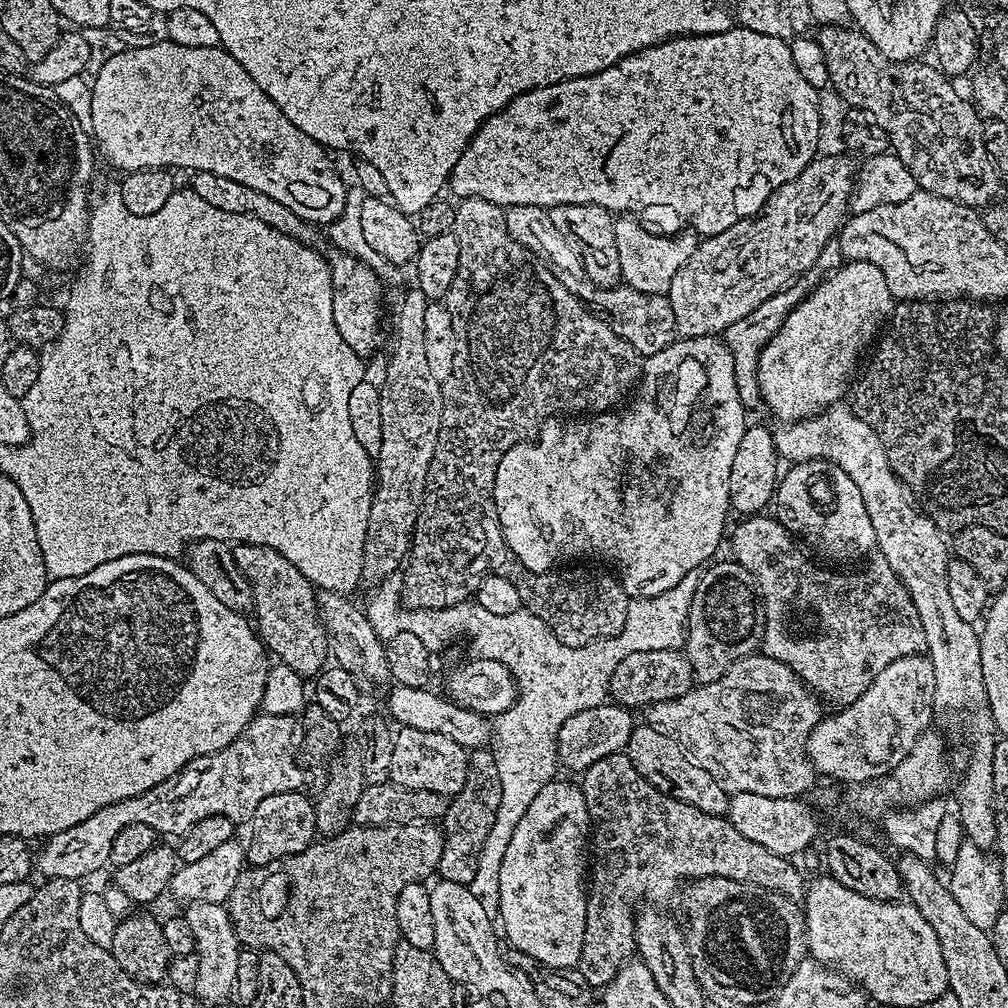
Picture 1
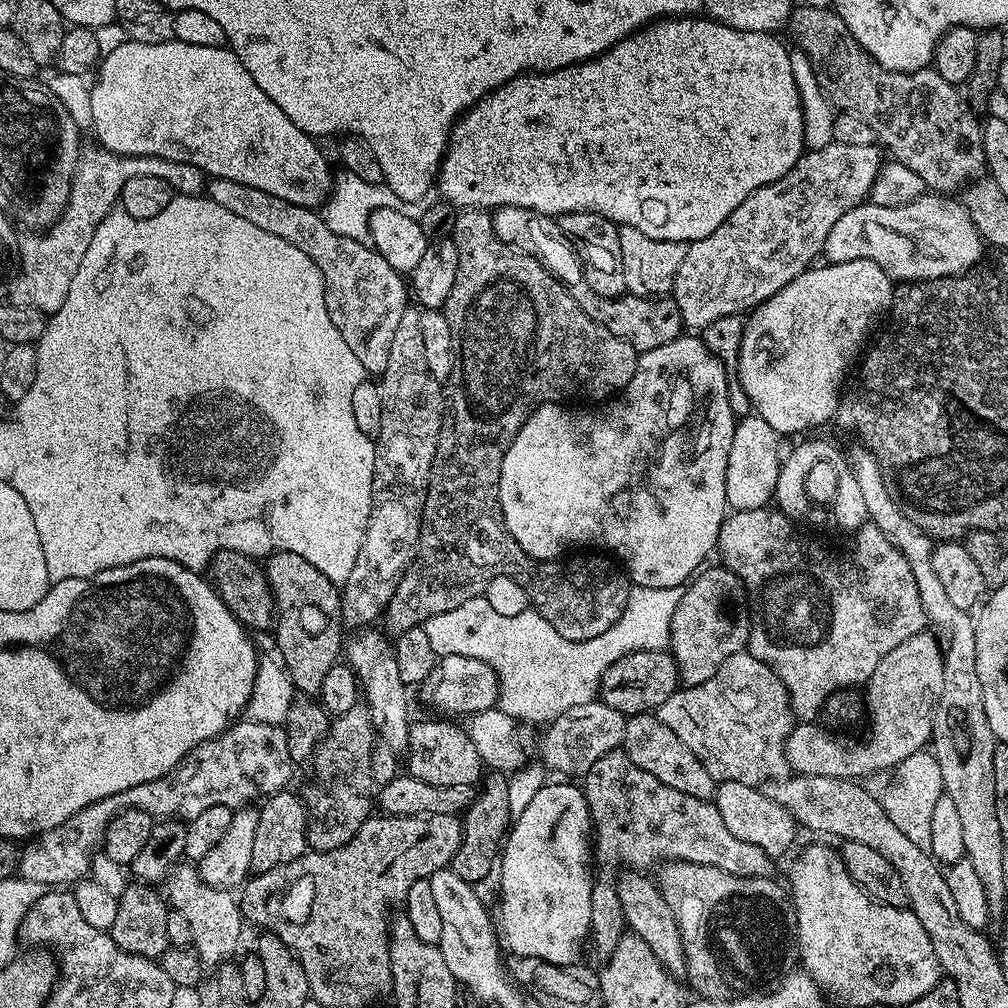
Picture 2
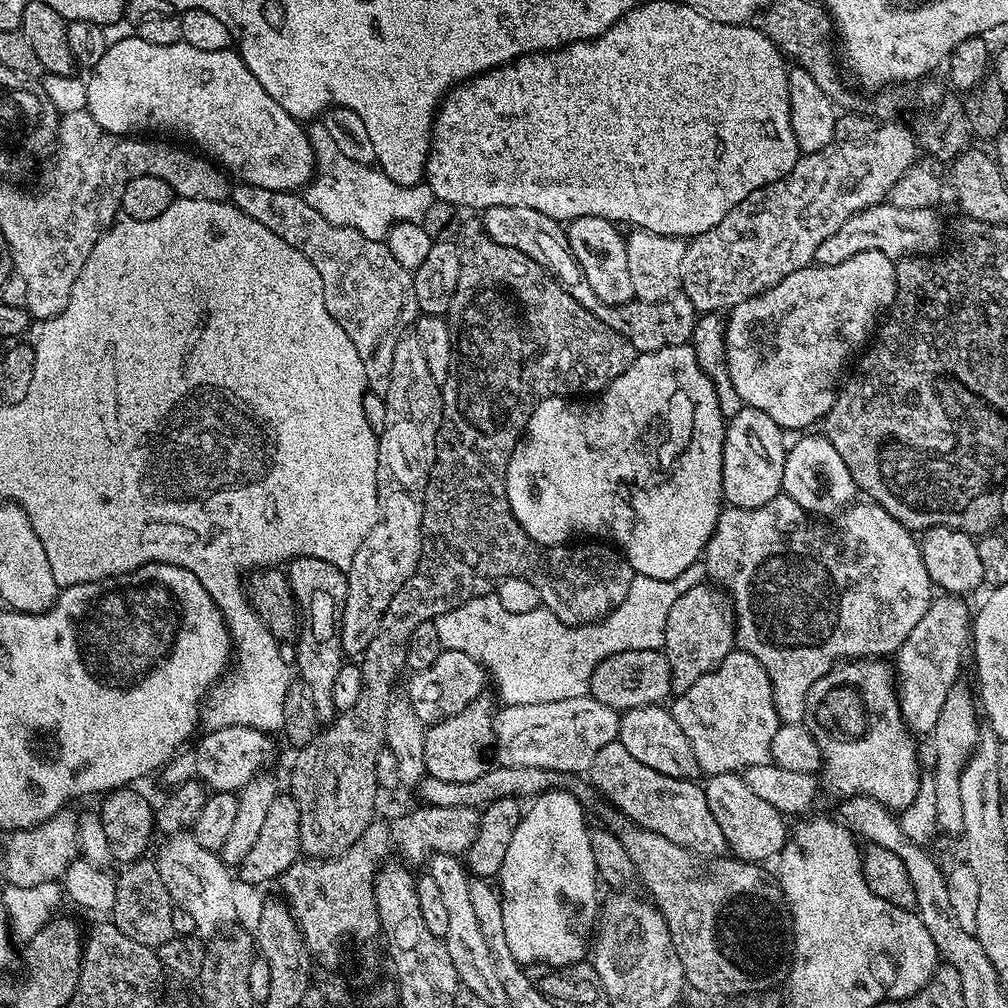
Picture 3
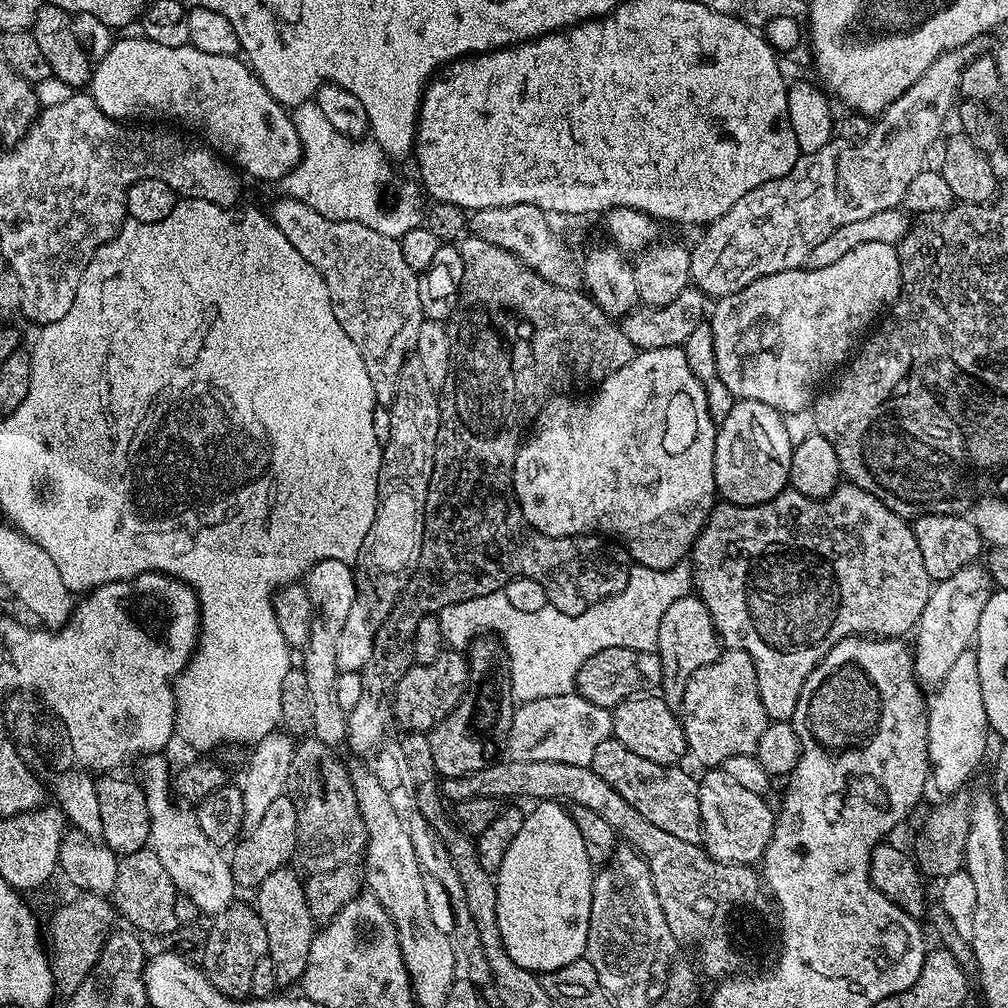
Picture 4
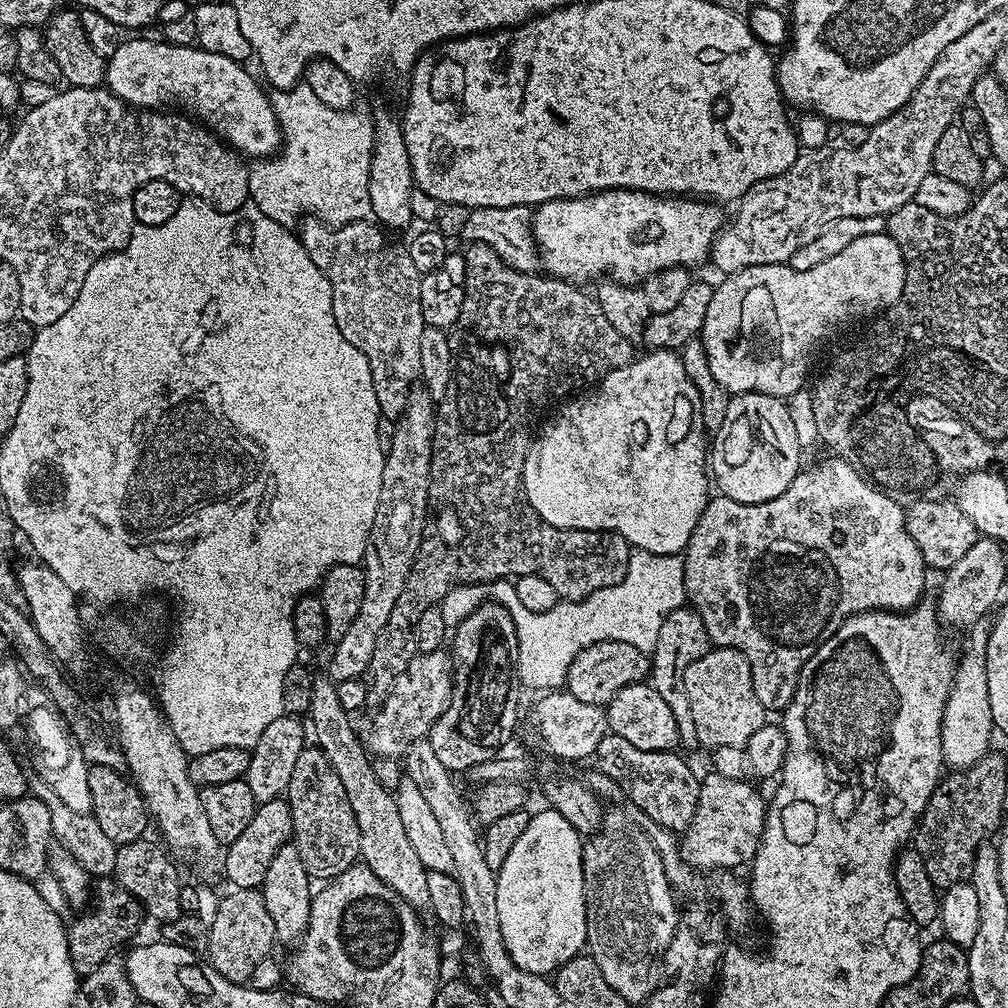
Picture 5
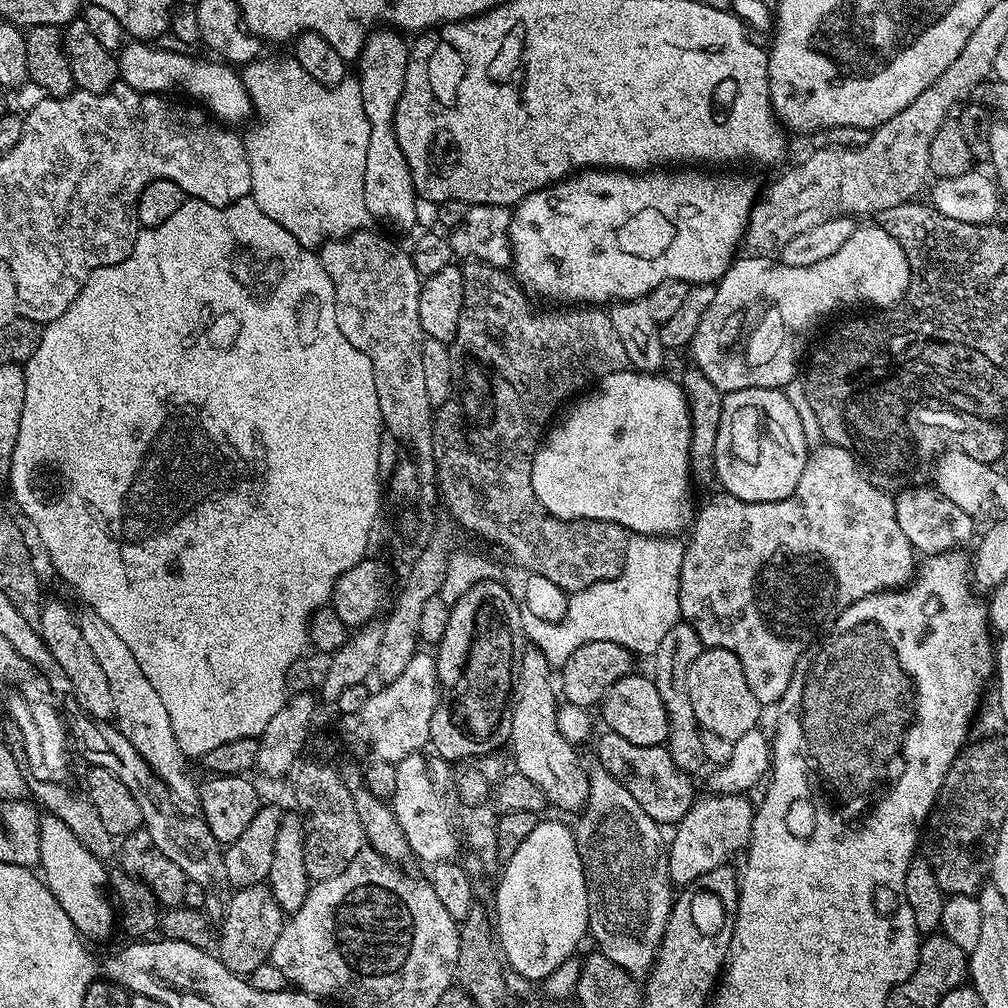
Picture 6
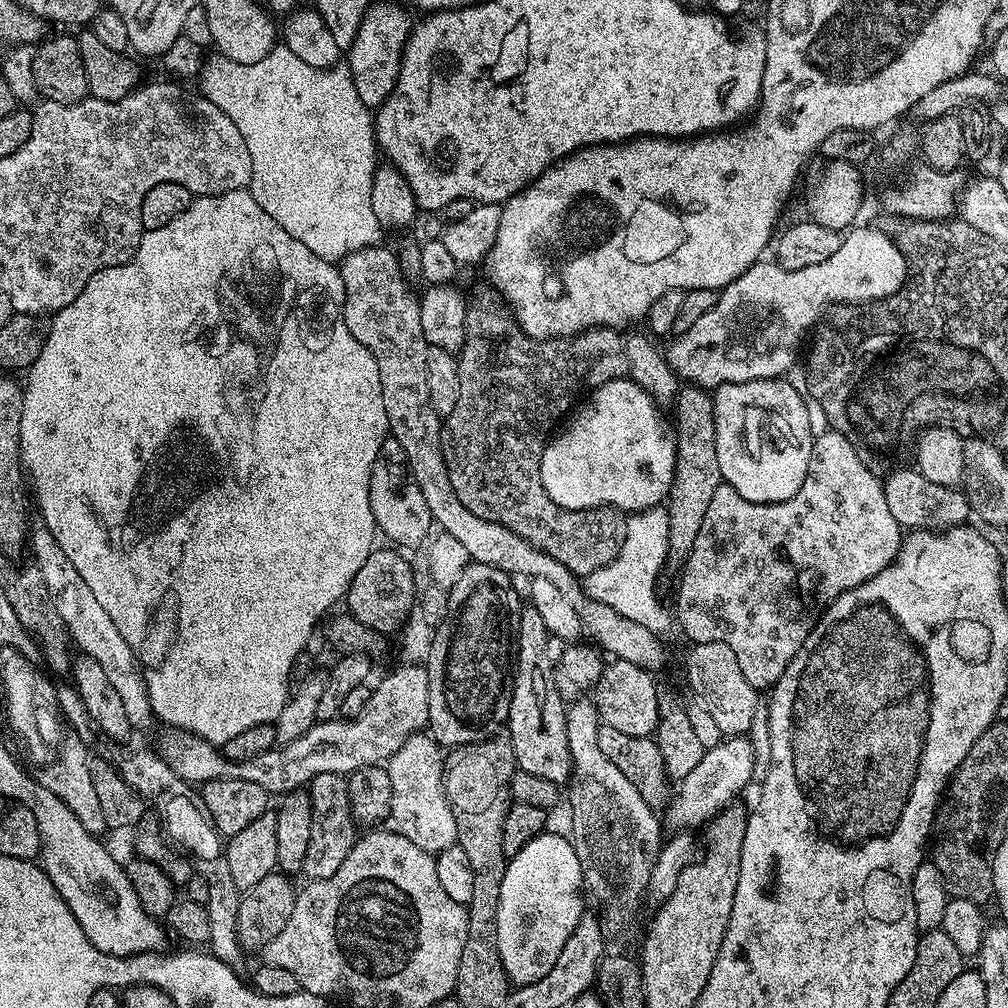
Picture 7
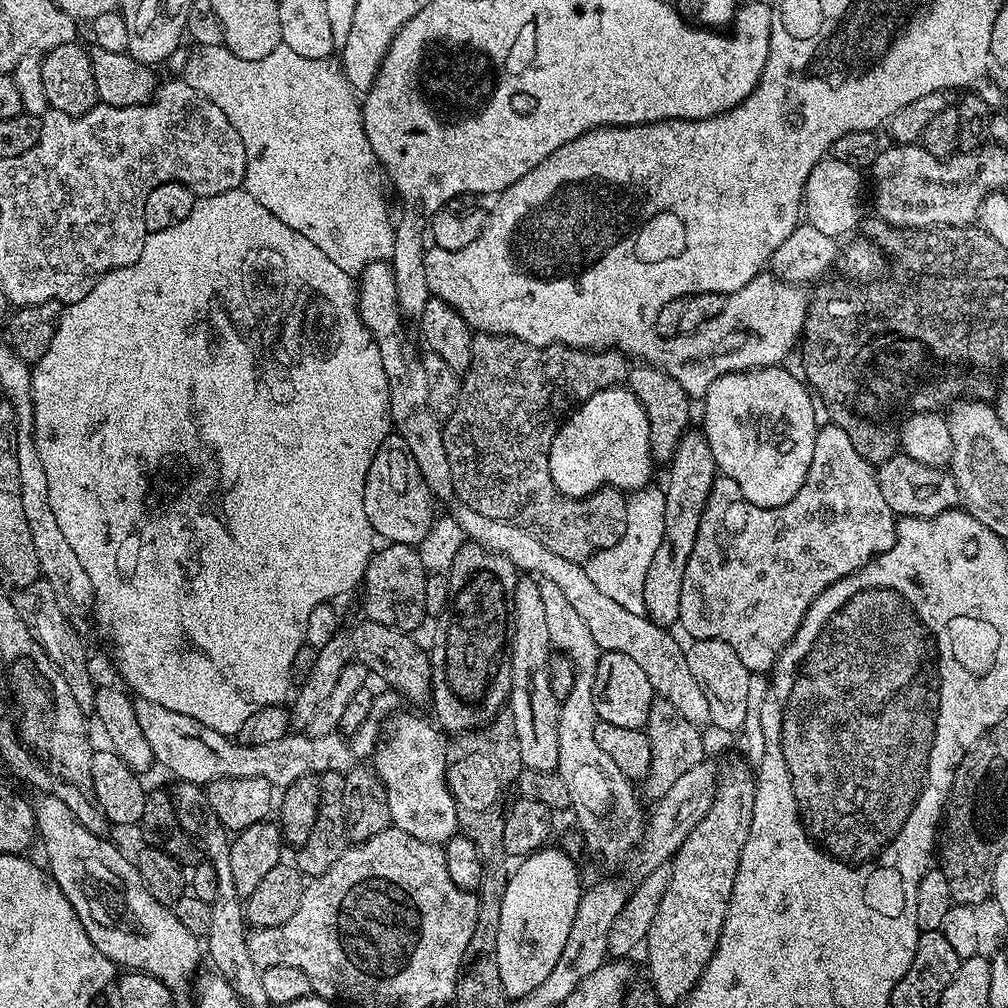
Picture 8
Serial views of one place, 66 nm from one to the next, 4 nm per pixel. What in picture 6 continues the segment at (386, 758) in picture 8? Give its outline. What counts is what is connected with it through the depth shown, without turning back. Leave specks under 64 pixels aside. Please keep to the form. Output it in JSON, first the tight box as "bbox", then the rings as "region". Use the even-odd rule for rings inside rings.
{"bbox":[390,754,458,866],"region":[[[420,754],[407,756],[396,763],[396,773],[394,774],[394,794],[390,797],[392,812],[398,818],[398,826],[402,826],[402,834],[406,834],[406,842],[410,846],[412,856],[415,859],[425,860],[428,866],[442,862],[443,860],[451,860],[457,854],[456,840],[458,844],[458,834],[454,829],[454,822],[448,818],[448,812],[444,809],[444,804],[440,801],[438,785],[432,776],[426,771],[425,757]]]}

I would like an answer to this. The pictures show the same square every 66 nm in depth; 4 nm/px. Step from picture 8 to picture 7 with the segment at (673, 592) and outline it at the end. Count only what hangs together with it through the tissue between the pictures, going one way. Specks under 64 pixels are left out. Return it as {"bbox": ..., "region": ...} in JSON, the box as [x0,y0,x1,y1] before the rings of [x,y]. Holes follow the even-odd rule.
{"bbox":[666,383,722,569],"region":[[[681,383],[680,391],[676,394],[676,424],[674,420],[674,437],[676,442],[676,465],[673,472],[673,484],[666,497],[668,510],[668,563],[669,569],[679,569],[684,559],[694,546],[694,538],[698,538],[698,530],[702,530],[702,518],[706,518],[706,510],[710,507],[710,498],[714,498],[714,490],[722,482],[722,470],[718,466],[718,446],[714,430],[714,402],[712,392],[700,388],[697,384]]]}

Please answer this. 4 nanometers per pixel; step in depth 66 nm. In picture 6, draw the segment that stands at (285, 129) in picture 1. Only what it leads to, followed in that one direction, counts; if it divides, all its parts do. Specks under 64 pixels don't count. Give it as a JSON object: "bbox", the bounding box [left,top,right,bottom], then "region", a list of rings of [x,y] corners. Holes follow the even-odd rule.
{"bbox":[118,42,252,126],"region":[[[128,42],[118,53],[118,76],[127,87],[139,92],[155,92],[157,94],[172,94],[168,92],[185,92],[193,101],[199,102],[217,121],[228,126],[240,126],[244,119],[249,119],[252,112],[252,99],[244,85],[241,73],[235,67],[221,62],[216,58],[199,60],[196,56],[187,56],[184,52],[171,52],[168,48],[152,48],[148,42]]]}

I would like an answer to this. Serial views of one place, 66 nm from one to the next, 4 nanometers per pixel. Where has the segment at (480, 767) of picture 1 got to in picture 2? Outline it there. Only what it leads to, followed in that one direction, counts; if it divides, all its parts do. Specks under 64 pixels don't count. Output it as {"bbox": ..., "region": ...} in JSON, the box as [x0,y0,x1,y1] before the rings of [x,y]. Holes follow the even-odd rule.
{"bbox":[450,779,514,886],"region":[[[503,779],[500,780],[492,780],[481,792],[477,791],[462,816],[464,837],[454,854],[450,867],[454,874],[458,874],[458,878],[462,878],[466,883],[473,886],[487,881],[491,877],[488,876],[491,872],[493,875],[494,865],[498,860],[498,853],[501,851],[502,845],[510,831],[510,825],[514,820],[510,810],[508,789],[505,781]]]}

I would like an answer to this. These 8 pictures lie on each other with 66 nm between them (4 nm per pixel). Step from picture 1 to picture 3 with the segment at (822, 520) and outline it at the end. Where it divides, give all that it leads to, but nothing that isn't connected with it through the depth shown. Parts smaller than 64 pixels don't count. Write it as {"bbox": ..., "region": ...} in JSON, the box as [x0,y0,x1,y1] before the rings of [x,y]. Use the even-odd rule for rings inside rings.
{"bbox":[782,434,858,518],"region":[[[804,434],[799,437],[795,441],[794,444],[791,445],[787,449],[785,454],[785,466],[782,470],[782,492],[783,495],[789,496],[794,500],[794,502],[798,502],[798,506],[802,506],[802,510],[806,510],[807,512],[812,513],[813,516],[817,518],[831,518],[841,512],[844,511],[845,508],[848,507],[849,504],[853,503],[857,499],[858,489],[856,487],[856,483],[854,482],[854,478],[850,474],[850,470],[846,466],[846,462],[842,462],[842,454],[838,454],[838,450],[834,450],[834,446],[828,441],[828,437],[823,434],[817,434],[817,436],[808,436],[812,434]]]}

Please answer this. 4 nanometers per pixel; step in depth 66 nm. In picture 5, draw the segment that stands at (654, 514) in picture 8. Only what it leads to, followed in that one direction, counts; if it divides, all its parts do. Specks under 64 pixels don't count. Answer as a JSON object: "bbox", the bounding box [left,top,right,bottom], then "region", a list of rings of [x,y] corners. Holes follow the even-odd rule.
{"bbox":[487,551,686,690],"region":[[[633,551],[628,558],[626,578],[620,584],[606,586],[584,600],[558,602],[550,610],[535,612],[526,610],[522,602],[518,602],[515,583],[511,579],[498,580],[487,585],[491,599],[504,605],[512,616],[518,638],[518,654],[516,655],[516,675],[519,683],[528,688],[544,688],[540,690],[556,690],[568,679],[570,662],[586,646],[594,646],[594,642],[630,642],[630,646],[638,646],[638,650],[652,653],[658,642],[658,630],[662,630],[662,622],[666,622],[666,614],[675,608],[683,608],[686,604],[684,594],[684,558],[683,555],[659,556],[656,553]]]}

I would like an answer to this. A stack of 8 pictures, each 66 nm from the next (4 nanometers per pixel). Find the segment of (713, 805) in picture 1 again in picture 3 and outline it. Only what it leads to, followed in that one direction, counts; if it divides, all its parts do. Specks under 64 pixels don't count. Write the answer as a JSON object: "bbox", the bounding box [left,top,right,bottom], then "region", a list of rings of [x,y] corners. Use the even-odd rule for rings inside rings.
{"bbox":[619,704,701,780],"region":[[[647,704],[637,708],[629,708],[620,718],[619,742],[630,750],[642,766],[650,766],[650,770],[658,770],[658,774],[666,774],[679,780],[696,780],[701,775],[698,758],[694,758],[694,750],[690,750],[690,738],[682,734],[682,726],[674,722],[671,711],[660,704]]]}

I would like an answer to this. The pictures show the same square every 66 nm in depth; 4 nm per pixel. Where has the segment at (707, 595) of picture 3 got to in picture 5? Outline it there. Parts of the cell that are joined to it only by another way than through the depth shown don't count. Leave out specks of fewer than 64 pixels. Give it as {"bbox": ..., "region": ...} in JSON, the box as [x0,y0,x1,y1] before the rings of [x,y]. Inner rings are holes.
{"bbox":[650,606,710,747],"region":[[[690,606],[675,608],[666,614],[666,622],[662,622],[662,630],[658,630],[658,642],[650,653],[650,683],[654,690],[670,706],[670,714],[674,714],[674,722],[678,722],[680,744],[683,747],[697,747],[696,727],[690,710],[686,707],[686,694],[684,693],[684,671],[691,660],[702,658],[710,647],[706,634],[706,626],[702,626],[702,618]]]}

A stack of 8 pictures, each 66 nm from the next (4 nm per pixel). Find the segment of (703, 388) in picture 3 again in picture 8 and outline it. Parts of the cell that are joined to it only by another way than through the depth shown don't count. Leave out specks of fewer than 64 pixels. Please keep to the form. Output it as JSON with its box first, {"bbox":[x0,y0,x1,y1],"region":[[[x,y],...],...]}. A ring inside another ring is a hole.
{"bbox":[548,392,654,498],"region":[[[632,392],[628,396],[628,412],[608,412],[606,408],[592,408],[598,400],[602,398],[594,394],[575,409],[552,439],[548,451],[550,478],[564,496],[579,498],[606,487],[631,494],[637,488],[649,487],[654,461],[650,450],[650,422],[646,410],[642,410],[642,402]]]}

